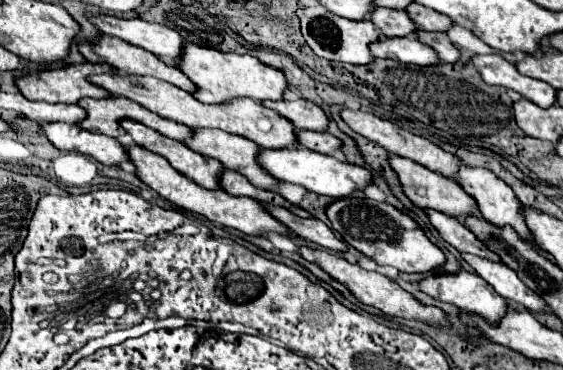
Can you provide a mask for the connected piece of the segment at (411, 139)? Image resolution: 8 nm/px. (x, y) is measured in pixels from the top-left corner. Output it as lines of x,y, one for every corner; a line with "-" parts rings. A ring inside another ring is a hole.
342,109
342,111
340,111
340,117
344,119
344,123
346,123
352,131
356,131
358,135
362,135
362,137
378,143
378,145
384,147
388,153
396,153
396,155
400,155
400,157
414,159
416,163
420,163
420,165
424,165
424,167
428,167
428,169
432,169
432,171
438,171
438,173
442,173
442,175
446,175
446,177
452,177
454,173
458,173
458,167
460,167
460,159
458,159
458,157
442,151
438,145
430,143
430,141
424,139
424,137
418,137
418,135
414,135
414,133
410,133
410,131
404,131
402,127
398,127
398,125
386,121
386,119
376,117
374,113
366,113
366,111
360,111
360,109
358,109
358,111
354,111
354,109

